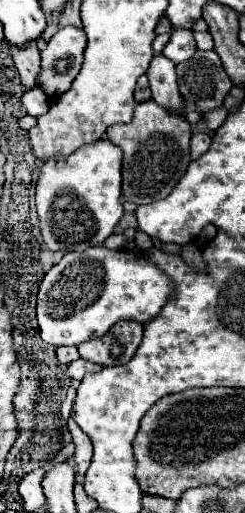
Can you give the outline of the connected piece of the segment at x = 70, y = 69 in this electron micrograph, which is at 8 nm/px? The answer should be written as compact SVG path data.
M78 27L60 29L42 47L42 89L56 97L70 89L80 73L86 49L86 33Z

